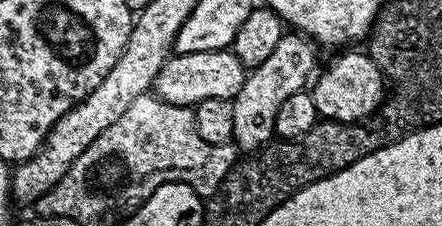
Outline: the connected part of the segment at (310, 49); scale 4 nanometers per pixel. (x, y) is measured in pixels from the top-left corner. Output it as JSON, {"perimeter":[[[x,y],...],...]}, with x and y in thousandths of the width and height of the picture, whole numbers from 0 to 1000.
{"perimeter":[[[649,137],[643,142],[636,190],[627,190],[627,208],[618,208],[618,230],[602,252],[600,279],[561,319],[545,403],[536,403],[523,447],[527,624],[552,681],[566,686],[593,659],[597,642],[613,637],[622,606],[627,491],[636,491],[636,456],[645,456],[654,420],[688,407],[699,345],[715,319],[713,230],[717,204],[704,168],[674,137]]]}

